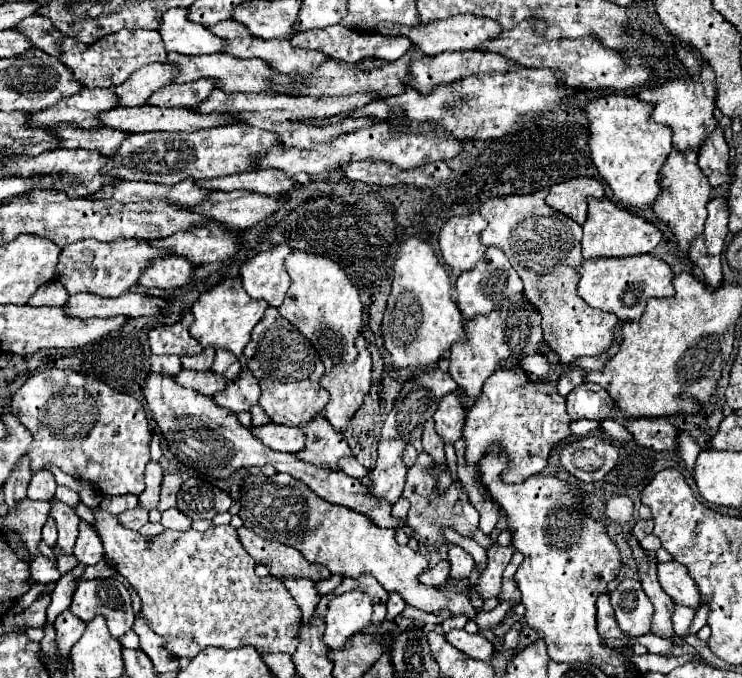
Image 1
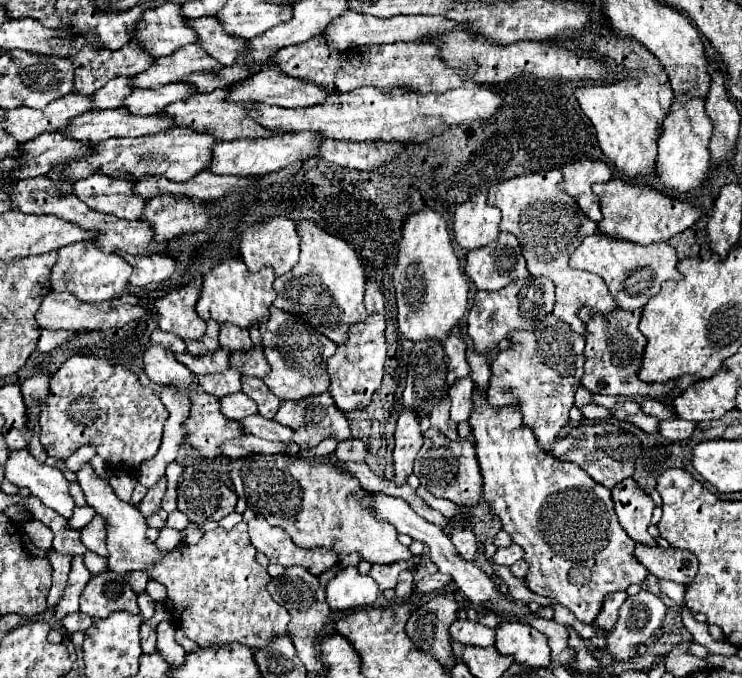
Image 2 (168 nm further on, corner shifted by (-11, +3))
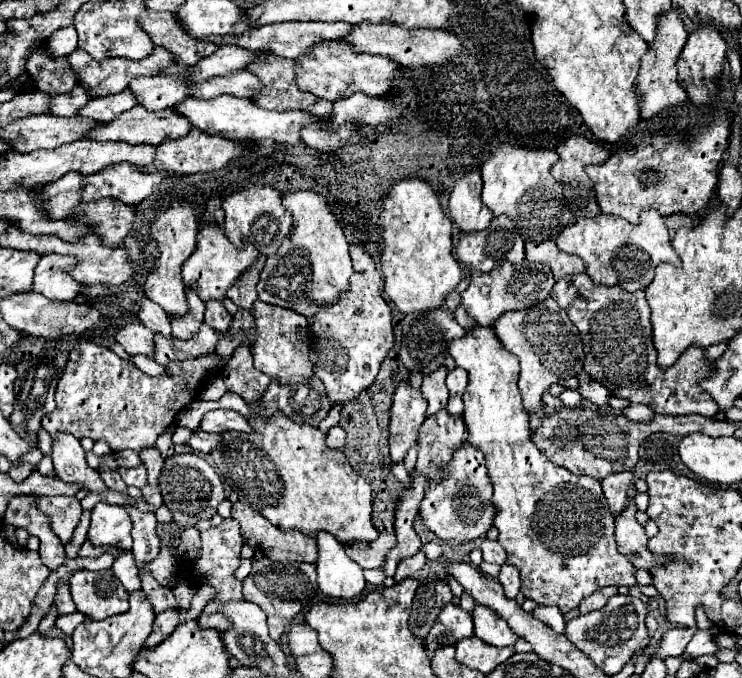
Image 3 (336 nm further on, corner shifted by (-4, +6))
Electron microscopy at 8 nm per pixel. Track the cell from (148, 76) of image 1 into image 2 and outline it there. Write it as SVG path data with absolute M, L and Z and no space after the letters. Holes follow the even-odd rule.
M111 79L111 83L103 85L99 91L95 91L95 105L93 109L115 109L121 107L127 95L131 95L135 87L131 85L131 79Z

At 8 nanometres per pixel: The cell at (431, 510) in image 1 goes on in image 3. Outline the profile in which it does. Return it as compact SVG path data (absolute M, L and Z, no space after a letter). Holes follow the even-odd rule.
M446 408L428 416L420 426L420 450L416 460L416 470L426 476L426 480L440 480L442 468L452 460L452 450L466 442L468 432L464 432L464 420L448 414Z

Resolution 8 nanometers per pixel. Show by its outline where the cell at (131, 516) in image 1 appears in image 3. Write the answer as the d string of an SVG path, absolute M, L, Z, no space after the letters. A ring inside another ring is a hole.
M156 446L152 448L144 448L138 452L138 456L142 458L146 470L148 470L148 484L156 486L158 484L158 476L160 476L160 470L162 470L162 464L164 464L164 458L160 456L160 450Z

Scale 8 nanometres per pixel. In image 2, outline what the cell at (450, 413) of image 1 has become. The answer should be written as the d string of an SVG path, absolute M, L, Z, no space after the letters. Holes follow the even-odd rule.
M469 377L459 379L451 389L449 389L449 399L451 399L451 421L453 423L465 423L471 417L473 409L473 383Z

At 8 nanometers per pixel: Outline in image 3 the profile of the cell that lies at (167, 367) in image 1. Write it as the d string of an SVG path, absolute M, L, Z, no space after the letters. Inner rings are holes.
M146 296L140 298L136 314L152 332L158 332L162 336L170 336L170 318L156 302L148 300Z

